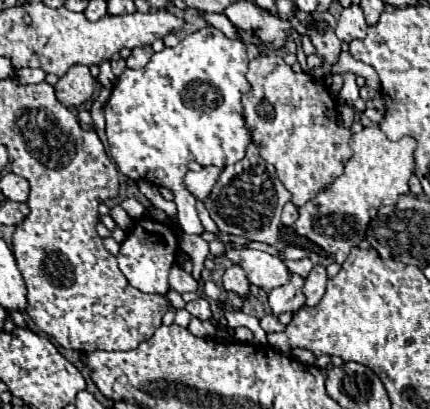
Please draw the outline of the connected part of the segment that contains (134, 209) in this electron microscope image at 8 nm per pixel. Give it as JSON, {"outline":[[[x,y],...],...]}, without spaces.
{"outline":[[[127,198],[127,200],[123,200],[121,202],[121,206],[125,208],[125,212],[131,216],[131,218],[141,218],[141,216],[145,216],[145,208],[137,202],[137,200],[131,200],[131,198]]]}

